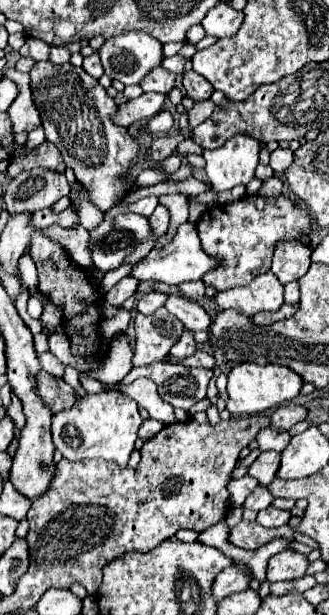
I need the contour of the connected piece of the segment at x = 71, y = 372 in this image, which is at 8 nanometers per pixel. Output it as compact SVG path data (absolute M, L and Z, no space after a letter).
M64 365L64 376L63 380L71 385L71 387L76 391L77 395L84 397L87 392L83 389L79 381L79 371L76 369Z

